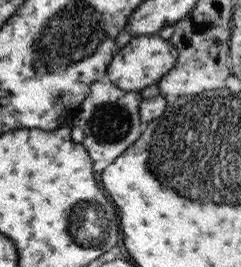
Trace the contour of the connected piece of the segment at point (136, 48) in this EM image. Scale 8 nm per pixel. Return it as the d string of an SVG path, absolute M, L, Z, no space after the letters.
M159 35L132 36L122 48L115 50L107 65L105 79L120 90L140 92L145 87L156 84L174 65L177 55L175 47Z

